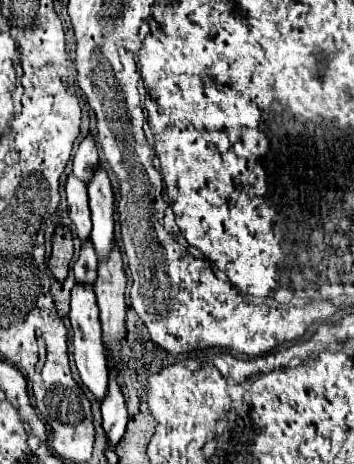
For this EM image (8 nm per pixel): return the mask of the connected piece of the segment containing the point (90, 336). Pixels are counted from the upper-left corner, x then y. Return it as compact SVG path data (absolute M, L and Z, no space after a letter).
M75 285L71 291L71 329L73 329L73 357L75 365L79 369L83 385L93 393L97 401L103 401L109 387L109 365L103 355L103 343L101 343L101 331L99 331L99 309L95 303L95 293L91 285Z

